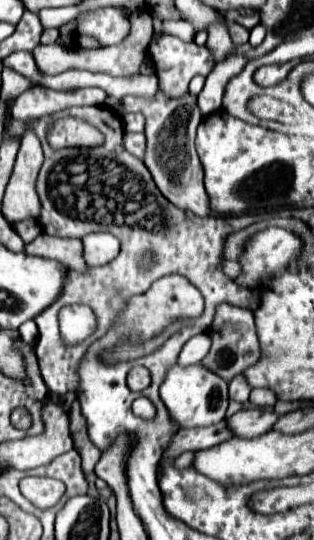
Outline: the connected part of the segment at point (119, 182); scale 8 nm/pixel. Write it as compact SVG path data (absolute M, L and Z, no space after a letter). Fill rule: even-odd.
M72 108L62 114L54 114L40 118L30 123L30 127L42 140L44 148L44 164L38 176L38 196L42 202L42 214L38 222L42 224L44 232L50 236L60 236L60 238L82 238L90 232L110 232L114 234L122 248L120 254L106 266L100 268L90 268L88 274L78 274L70 270L68 276L68 290L62 294L60 302L50 306L48 310L42 312L42 316L36 318L38 324L38 364L42 370L42 378L46 386L50 388L52 394L58 398L68 392L76 392L80 384L78 376L78 366L82 358L86 356L88 346L102 338L110 326L114 326L114 318L118 318L120 310L126 306L124 300L130 300L132 296L144 294L152 282L156 282L162 276L168 274L184 274L204 296L206 308L200 318L194 320L192 326L200 330L208 330L208 326L214 320L214 310L218 304L226 302L232 306L240 306L246 310L256 310L262 302L258 290L240 286L232 278L228 278L222 272L222 262L224 262L224 244L226 238L232 232L238 232L246 226L250 226L250 216L242 214L236 218L226 218L226 216L210 216L210 218L196 218L194 214L188 214L184 210L174 208L156 188L148 168L144 166L142 160L134 158L130 152L122 148L120 136L124 134L122 122L116 114L104 112L102 108ZM60 118L78 118L84 120L92 126L96 126L104 136L104 144L98 148L64 148L64 150L52 150L48 146L46 134L48 128L54 120ZM146 250L154 250L158 258L158 266L142 272L138 270L138 256ZM100 298L106 298L110 302L110 308L92 308L96 318L98 318L98 330L92 338L86 342L68 348L60 340L58 332L58 312L64 306L72 304L86 304L90 302L100 302Z

